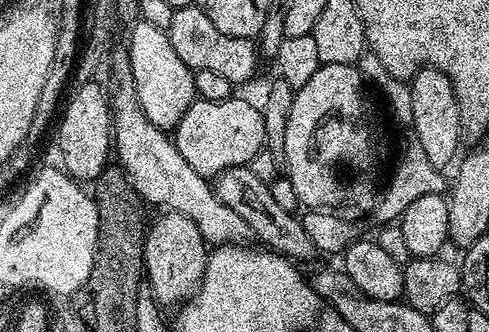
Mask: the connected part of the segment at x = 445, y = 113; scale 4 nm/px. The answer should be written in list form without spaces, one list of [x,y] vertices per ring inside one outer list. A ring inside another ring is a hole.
[[[433,67],[419,68],[410,80],[410,109],[412,110],[411,134],[418,141],[418,145],[422,145],[426,157],[435,167],[447,168],[447,163],[461,154],[460,143],[462,144],[464,133],[462,117],[458,109],[458,97],[454,93],[454,85],[450,77],[446,77],[446,73]]]

